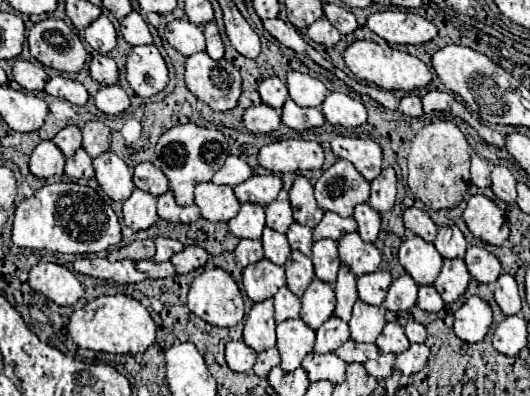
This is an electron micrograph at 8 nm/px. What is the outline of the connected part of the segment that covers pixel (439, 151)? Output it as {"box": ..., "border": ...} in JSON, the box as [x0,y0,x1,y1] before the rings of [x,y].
{"box":[407,120,469,210],"border":[[[441,120],[421,128],[411,144],[407,164],[407,186],[427,208],[449,210],[465,198],[469,188],[469,144],[453,122]]]}

